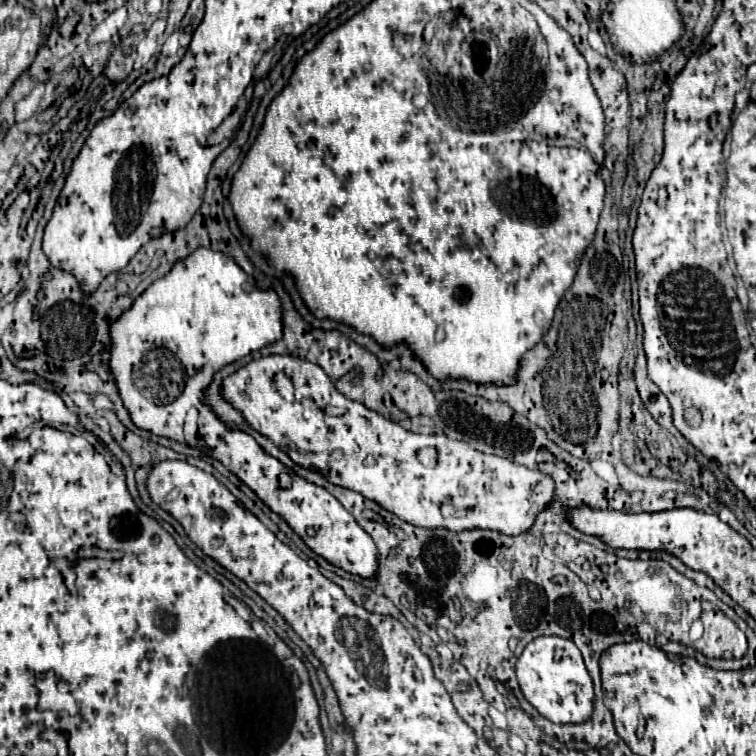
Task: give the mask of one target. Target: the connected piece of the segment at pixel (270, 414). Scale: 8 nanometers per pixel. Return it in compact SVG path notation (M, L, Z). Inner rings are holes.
M278 354L262 356L246 364L232 376L228 376L222 382L222 392L224 392L224 398L232 402L232 406L236 406L244 414L246 422L254 430L268 436L274 444L286 450L288 456L296 464L318 470L332 484L356 490L364 494L366 498L372 498L374 502L378 502L380 506L384 506L386 510L390 510L400 520L412 526L446 528L454 532L482 528L482 530L496 530L508 536L518 536L534 524L538 512L544 506L548 506L548 502L552 502L552 496L554 496L554 482L546 474L538 470L528 470L526 466L514 464L500 456L480 454L478 450L470 448L466 442L454 442L454 440L448 440L446 436L422 436L420 434L420 438L416 438L416 446L420 448L438 446L438 462L434 468L426 468L416 460L414 462L402 460L404 456L402 442L390 448L390 460L386 460L386 434L388 434L386 430L402 430L402 426L386 420L378 412L364 408L360 402L354 402L342 396L332 384L332 380L326 376L326 372L308 360L300 360L294 356L278 356ZM278 372L286 372L294 380L294 390L296 390L294 402L286 402L278 394L276 384L274 384L274 376ZM334 450L342 450L344 458L342 460L330 458Z

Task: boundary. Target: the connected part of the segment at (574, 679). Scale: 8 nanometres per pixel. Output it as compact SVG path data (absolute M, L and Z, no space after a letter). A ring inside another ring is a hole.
M560 636L534 638L518 658L516 676L526 700L548 720L556 724L586 722L592 714L594 688L576 644Z

